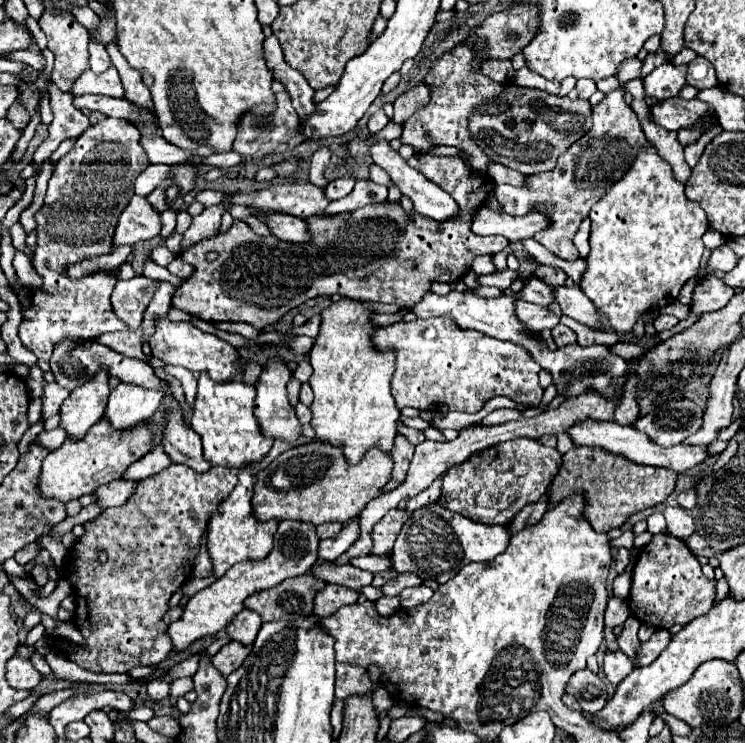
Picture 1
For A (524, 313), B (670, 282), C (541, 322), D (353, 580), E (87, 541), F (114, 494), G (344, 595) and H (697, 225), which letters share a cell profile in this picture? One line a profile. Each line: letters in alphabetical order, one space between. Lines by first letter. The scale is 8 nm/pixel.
A C
B H
D
E
F
G

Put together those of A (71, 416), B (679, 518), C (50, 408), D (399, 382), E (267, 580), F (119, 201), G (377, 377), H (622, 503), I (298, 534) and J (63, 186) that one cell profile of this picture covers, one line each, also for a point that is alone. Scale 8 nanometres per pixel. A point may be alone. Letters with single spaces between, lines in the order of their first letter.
A
B
C
D
E I
F J
G
H

